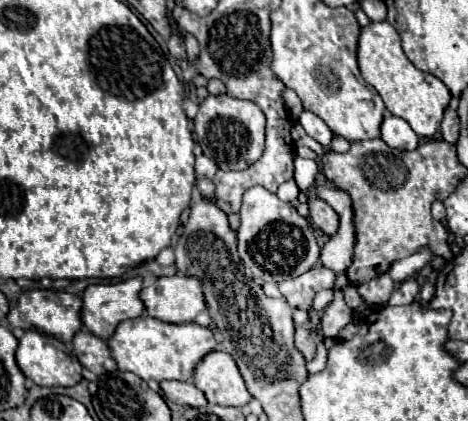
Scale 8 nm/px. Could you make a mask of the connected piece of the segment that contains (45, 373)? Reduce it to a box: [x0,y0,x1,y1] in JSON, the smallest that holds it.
[17,330,83,388]

